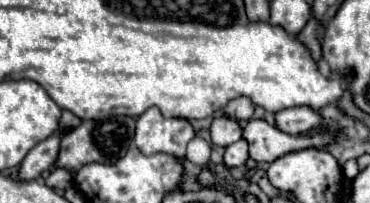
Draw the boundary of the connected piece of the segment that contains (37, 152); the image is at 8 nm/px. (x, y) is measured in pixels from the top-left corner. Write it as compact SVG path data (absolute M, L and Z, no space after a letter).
M50 135L48 139L40 141L28 155L26 159L20 163L20 173L18 179L20 181L32 181L38 179L42 175L42 171L48 171L54 165L56 153L60 149L60 137L58 135Z

